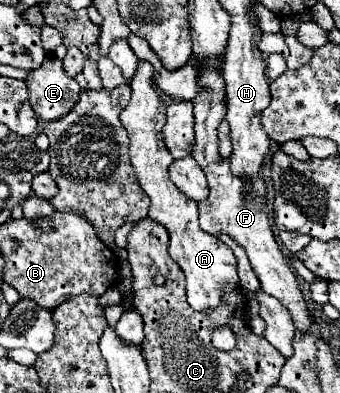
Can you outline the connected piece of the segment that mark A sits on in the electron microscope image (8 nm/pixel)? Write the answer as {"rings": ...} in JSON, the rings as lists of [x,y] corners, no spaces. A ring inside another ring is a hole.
{"rings":[[[138,60],[138,70],[130,82],[132,98],[126,108],[120,112],[122,126],[130,138],[130,164],[136,170],[138,182],[142,190],[150,196],[150,212],[148,216],[162,224],[170,234],[170,256],[186,274],[186,290],[188,290],[188,304],[194,310],[208,310],[220,306],[222,292],[238,288],[238,272],[236,272],[236,256],[232,250],[214,238],[212,234],[204,232],[198,224],[198,206],[194,200],[186,200],[182,192],[174,186],[168,178],[168,166],[172,164],[172,156],[162,140],[162,128],[166,124],[166,104],[158,94],[158,88],[152,84],[152,66],[144,60]]]}

